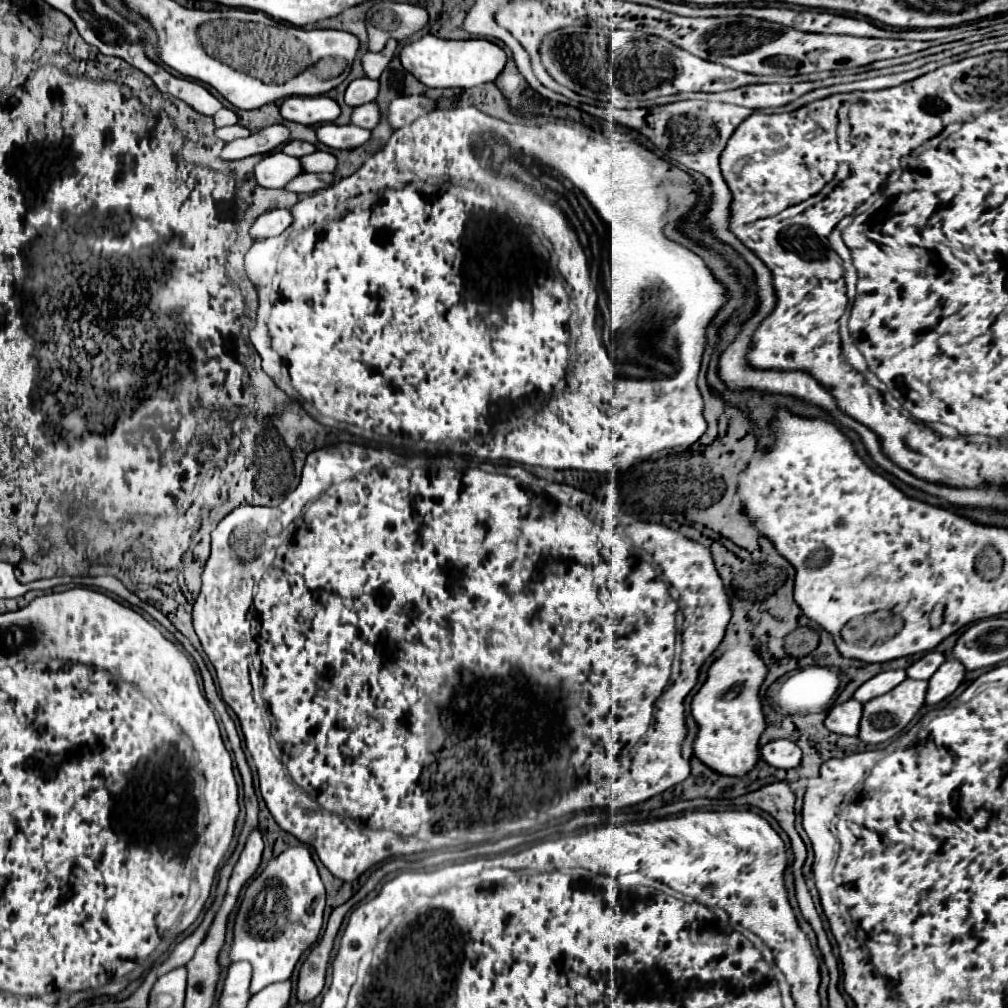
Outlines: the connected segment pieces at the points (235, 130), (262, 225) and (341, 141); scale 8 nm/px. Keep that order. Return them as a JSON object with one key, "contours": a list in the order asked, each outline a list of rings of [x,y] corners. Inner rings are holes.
{"contours":[[[[226,126],[226,128],[216,128],[216,136],[224,142],[230,142],[230,140],[236,140],[236,138],[242,138],[242,136],[250,136],[250,132],[244,128],[244,126]]],[[[270,210],[256,218],[256,222],[250,228],[252,238],[268,238],[282,234],[292,222],[290,210]]],[[[322,124],[316,128],[316,138],[330,146],[330,148],[358,148],[370,138],[370,130],[358,126],[336,126],[336,124]]]]}

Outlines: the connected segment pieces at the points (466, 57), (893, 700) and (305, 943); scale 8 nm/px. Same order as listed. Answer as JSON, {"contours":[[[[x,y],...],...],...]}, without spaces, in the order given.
{"contours":[[[[424,34],[400,50],[402,66],[428,88],[472,88],[494,82],[506,64],[506,52],[488,40],[442,40]]],[[[906,678],[902,684],[898,684],[894,690],[886,692],[884,696],[878,696],[878,698],[866,702],[862,720],[860,720],[858,738],[866,744],[880,744],[880,742],[890,740],[892,736],[900,734],[908,726],[908,722],[914,718],[914,714],[920,710],[920,706],[924,704],[926,688],[928,688],[928,682]]],[[[290,846],[272,860],[264,860],[263,851],[259,870],[260,874],[248,884],[246,892],[241,892],[229,916],[225,944],[219,957],[221,975],[226,974],[231,962],[246,960],[252,964],[250,994],[290,978],[302,952],[310,948],[320,934],[326,906],[326,889],[306,846]]]]}

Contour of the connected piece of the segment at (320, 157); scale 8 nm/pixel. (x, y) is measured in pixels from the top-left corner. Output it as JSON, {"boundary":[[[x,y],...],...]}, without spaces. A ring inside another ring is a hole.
{"boundary":[[[314,152],[300,158],[304,172],[334,172],[336,158],[328,152]]]}

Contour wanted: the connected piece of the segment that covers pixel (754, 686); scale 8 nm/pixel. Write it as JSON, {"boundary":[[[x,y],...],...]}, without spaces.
{"boundary":[[[750,644],[730,648],[708,670],[708,680],[692,698],[692,716],[698,722],[694,754],[712,770],[726,776],[742,776],[754,768],[760,752],[758,738],[764,730],[764,714],[758,688],[766,676],[766,664]]]}

